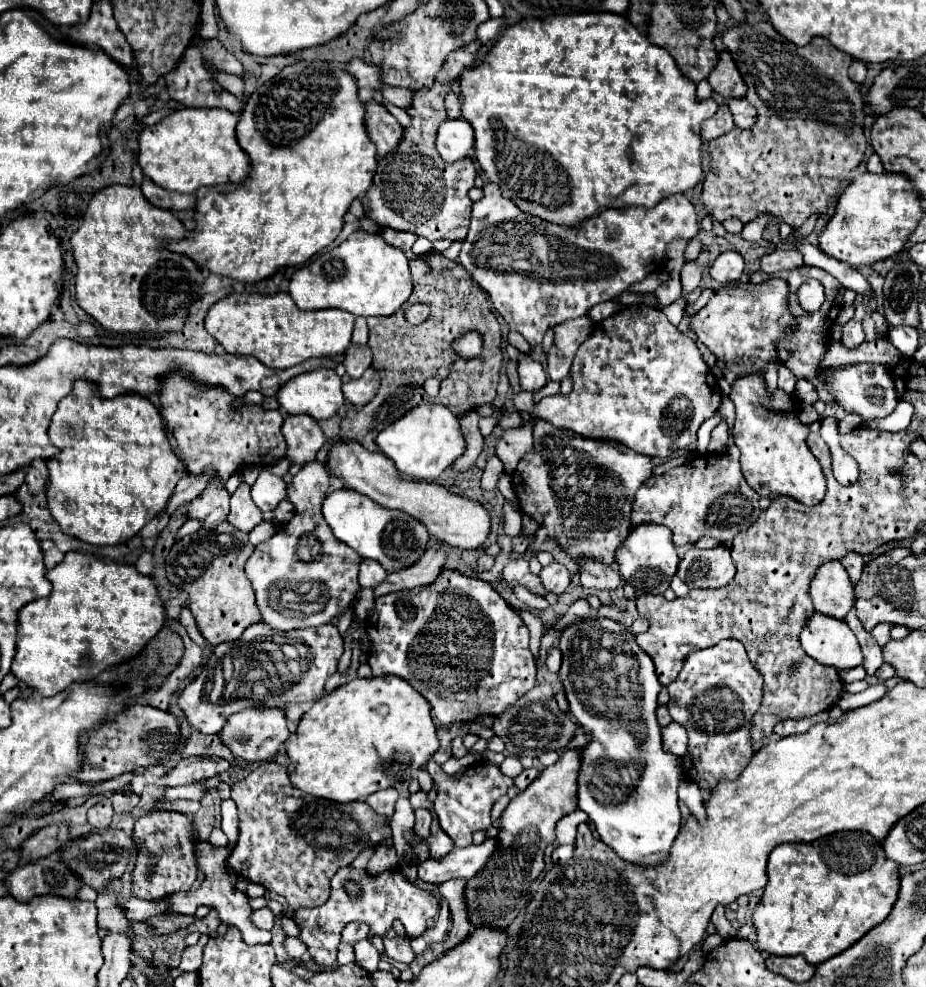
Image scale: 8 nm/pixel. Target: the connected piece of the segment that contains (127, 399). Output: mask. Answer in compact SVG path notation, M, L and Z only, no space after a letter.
M77 381L71 395L61 403L47 435L61 453L47 461L49 467L49 511L67 535L93 545L117 545L135 537L155 515L165 507L177 481L185 473L185 465L173 453L163 431L163 421L157 407L139 395L119 395L101 399L95 385Z

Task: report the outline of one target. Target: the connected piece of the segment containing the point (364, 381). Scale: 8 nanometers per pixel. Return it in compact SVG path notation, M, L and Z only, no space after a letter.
M369 367L361 375L361 379L353 379L343 385L343 395L349 403L361 405L361 403L369 403L369 399L373 399L373 395L377 393L377 389L379 389L377 371L373 367Z

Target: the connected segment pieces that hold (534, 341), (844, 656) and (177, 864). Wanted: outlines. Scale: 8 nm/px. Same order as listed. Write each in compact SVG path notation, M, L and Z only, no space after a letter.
M487 183L483 187L483 193L483 199L473 203L471 225L459 251L459 263L469 271L471 279L489 295L489 301L505 319L509 329L519 331L531 347L541 345L543 335L549 327L555 327L557 323L563 323L567 319L587 315L591 307L617 297L619 293L627 291L629 285L639 283L649 273L663 269L665 249L671 239L693 239L699 233L695 207L685 199L685 195L669 195L651 209L635 205L605 209L577 223L575 227L565 227L547 223L521 211L513 201L501 195L495 183Z
M815 613L801 631L801 645L817 663L835 667L837 671L847 671L863 663L855 635L841 619Z
M151 811L135 821L133 837L137 841L137 859L131 873L133 895L147 901L161 901L177 891L189 891L197 881L197 831L191 819L175 811Z

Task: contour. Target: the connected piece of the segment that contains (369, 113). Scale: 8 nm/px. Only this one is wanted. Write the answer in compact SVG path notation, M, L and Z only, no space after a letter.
M375 101L365 103L365 129L369 139L375 143L379 155L389 153L401 141L399 121Z

